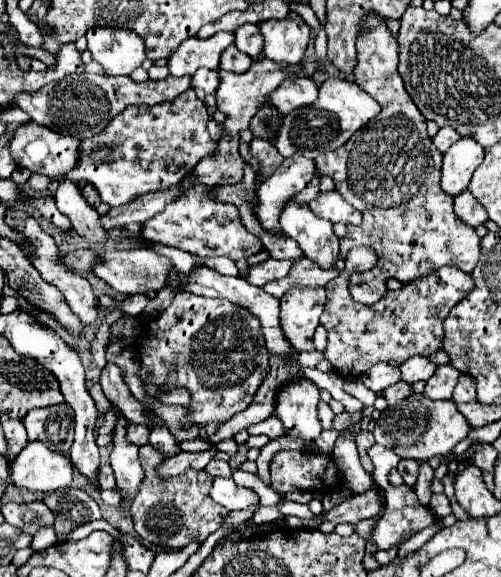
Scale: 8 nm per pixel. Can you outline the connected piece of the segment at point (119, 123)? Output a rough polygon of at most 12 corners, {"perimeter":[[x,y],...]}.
{"perimeter":[[192,88],[128,106],[66,178],[108,206],[176,186],[216,148]]}

